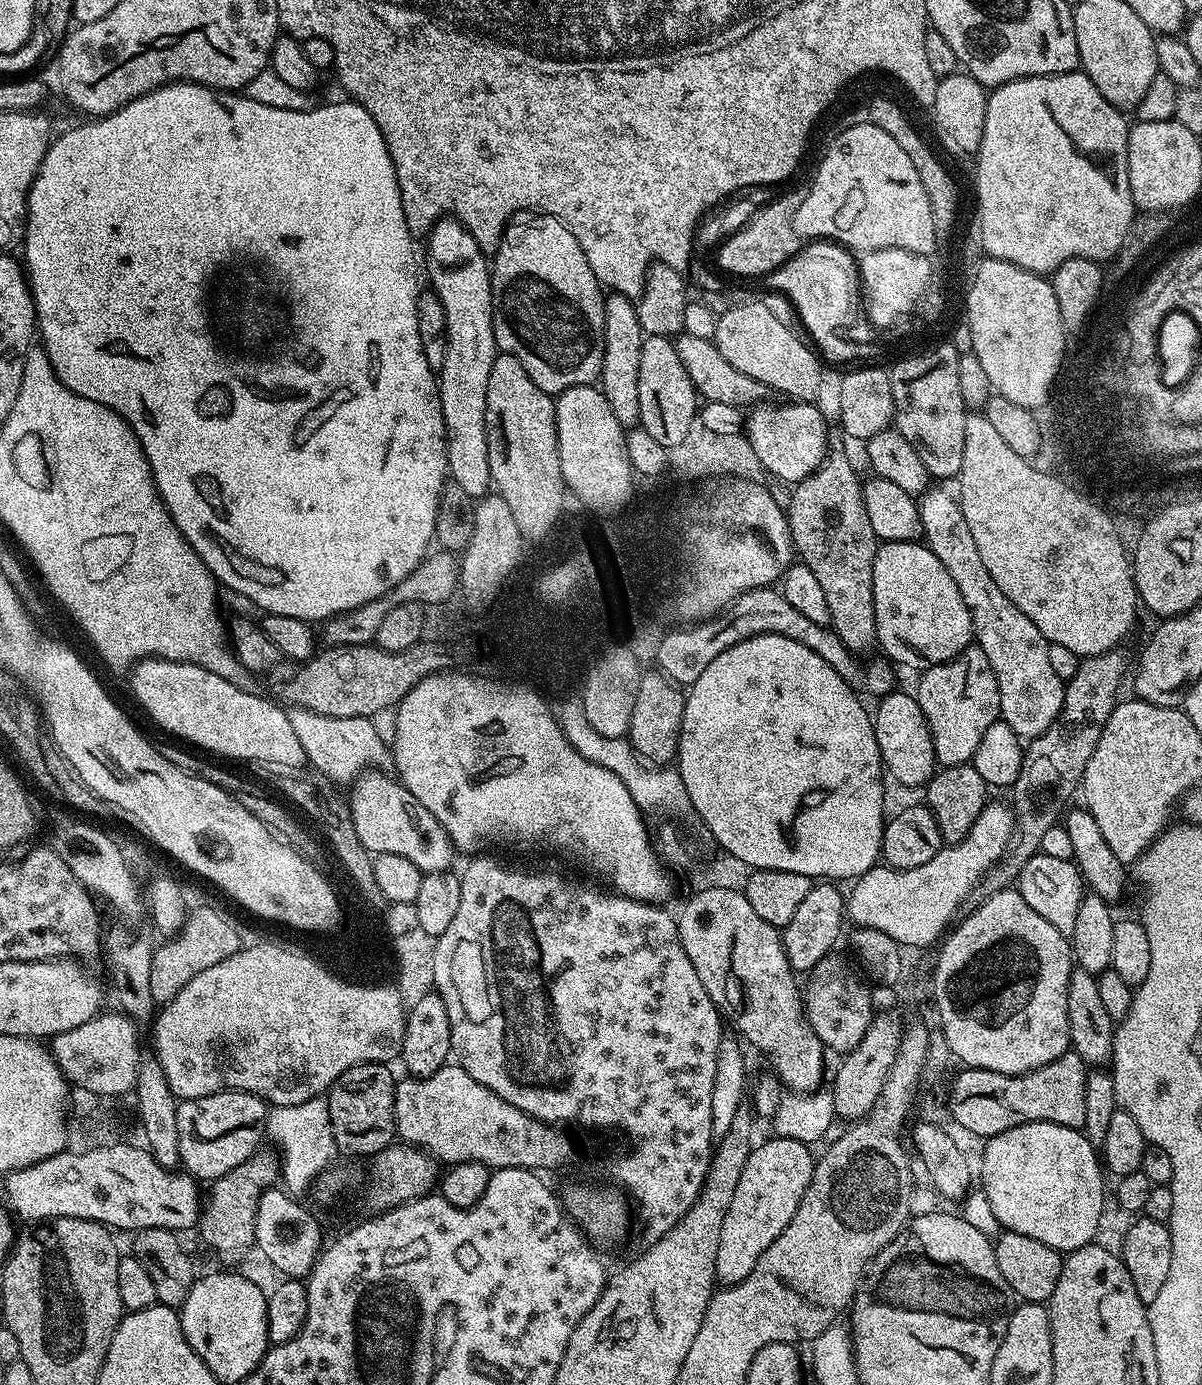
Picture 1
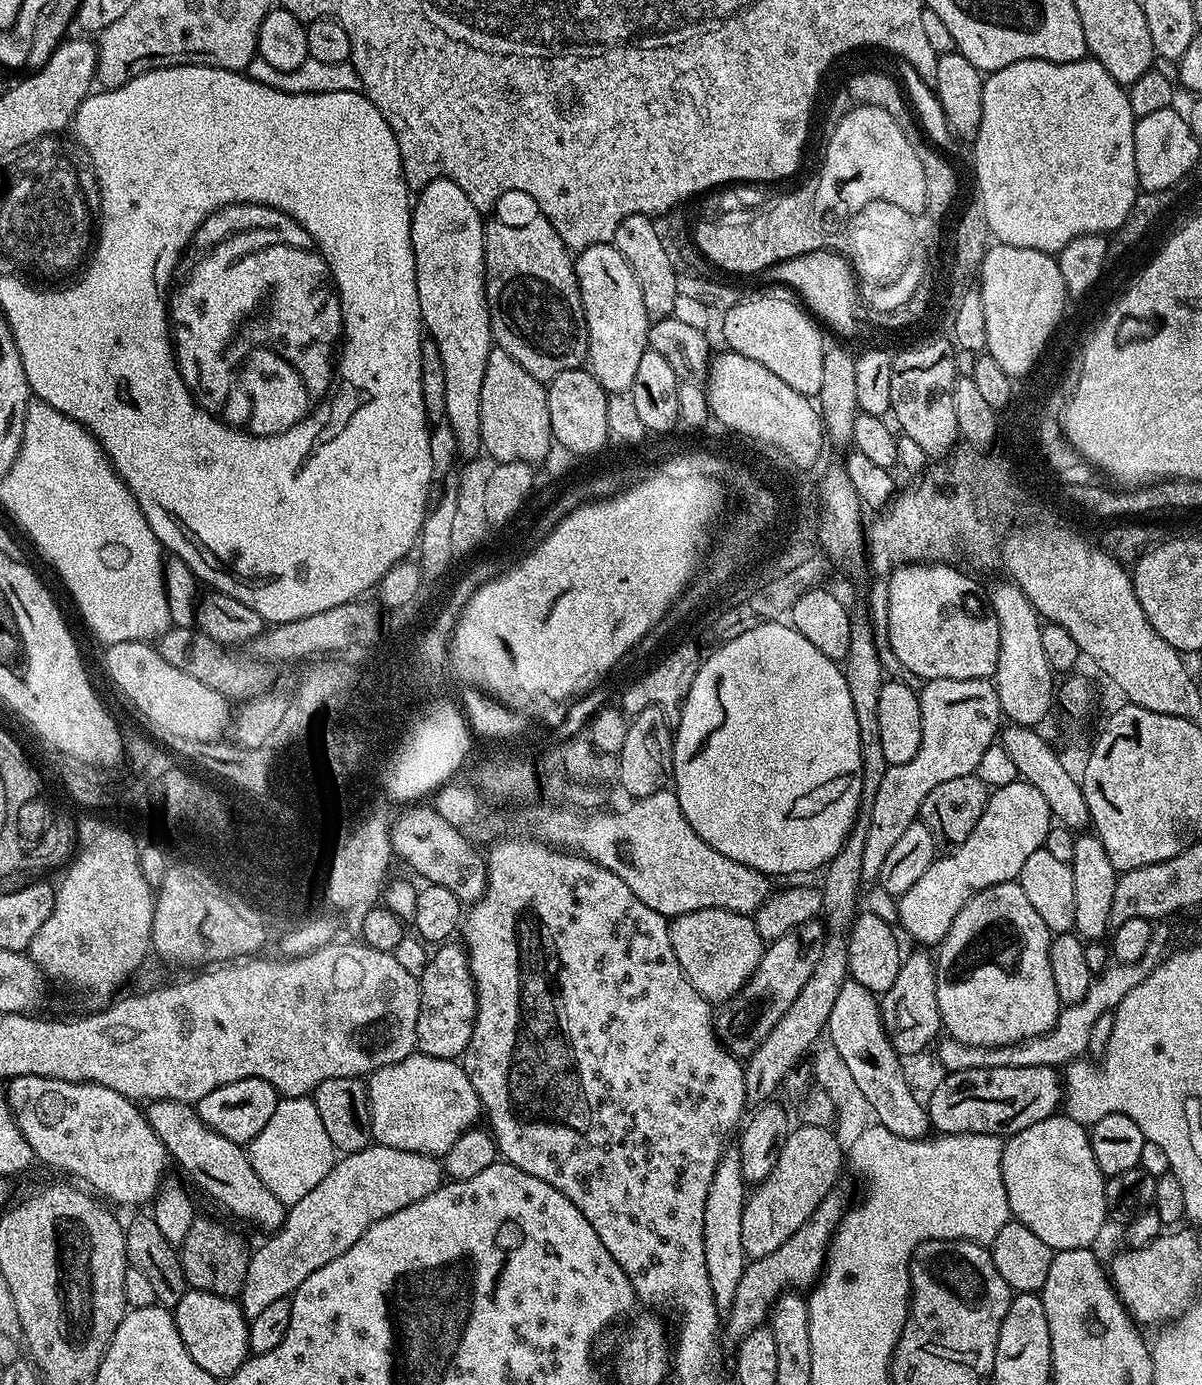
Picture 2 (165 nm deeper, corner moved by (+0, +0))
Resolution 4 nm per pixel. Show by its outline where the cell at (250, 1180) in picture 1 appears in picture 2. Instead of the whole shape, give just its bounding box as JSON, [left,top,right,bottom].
[178,1218,250,1298]

